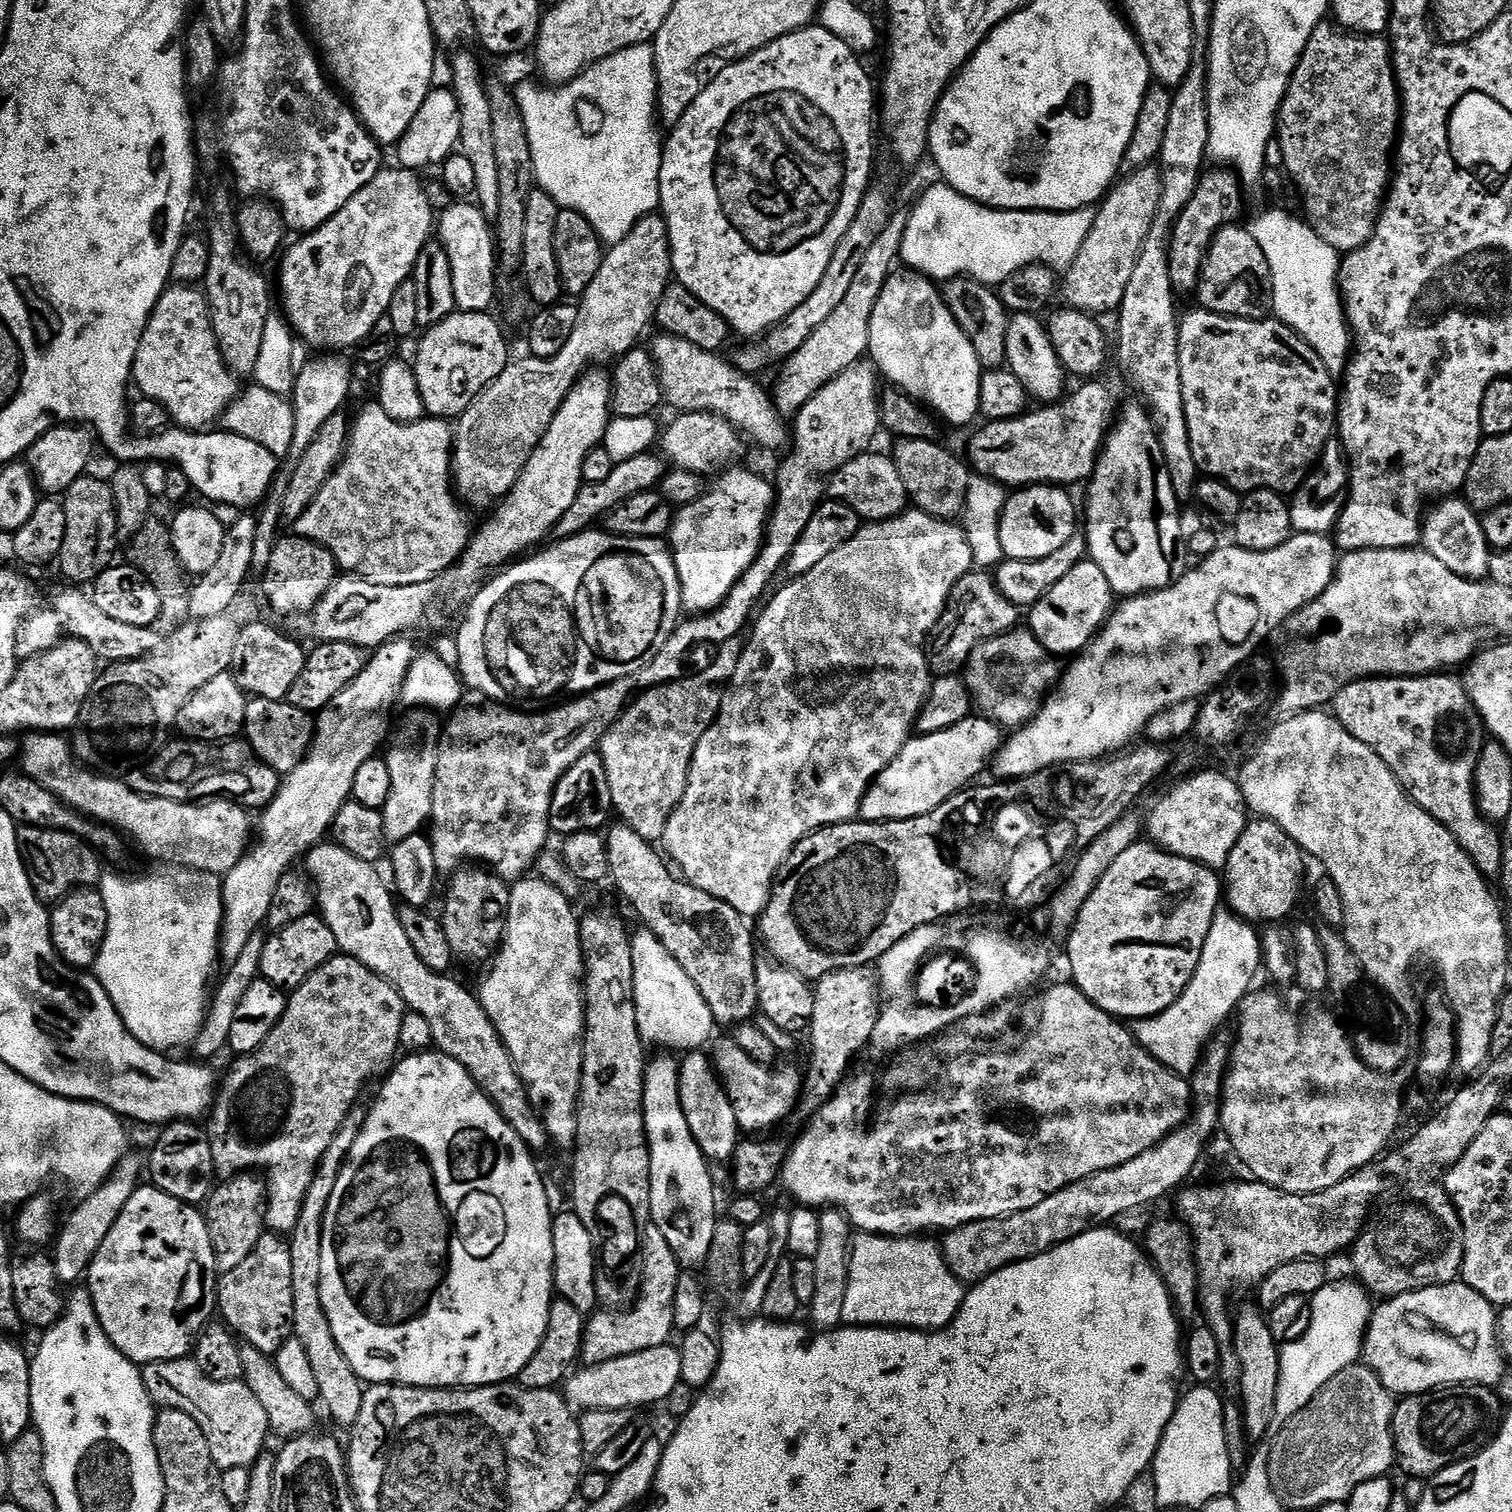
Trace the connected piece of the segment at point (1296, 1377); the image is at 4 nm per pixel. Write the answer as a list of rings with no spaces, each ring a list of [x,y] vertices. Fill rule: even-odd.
[[[1324,1284],[1322,1290],[1310,1298],[1310,1311],[1302,1331],[1281,1347],[1277,1421],[1294,1418],[1294,1414],[1306,1407],[1316,1397],[1318,1390],[1322,1390],[1322,1386],[1334,1378],[1334,1374],[1361,1359],[1364,1335],[1368,1332],[1368,1321],[1374,1311],[1374,1300],[1363,1287],[1352,1284]]]

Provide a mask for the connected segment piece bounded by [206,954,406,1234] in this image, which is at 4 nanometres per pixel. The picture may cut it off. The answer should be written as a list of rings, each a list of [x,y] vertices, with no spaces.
[[[337,954],[330,957],[329,960],[327,960],[327,962],[322,966],[318,966],[318,970],[314,970],[314,974],[310,974],[310,978],[306,978],[306,982],[302,982],[302,986],[291,989],[290,995],[288,996],[288,1005],[286,1006],[286,1010],[282,1014],[282,1018],[278,1022],[278,1026],[274,1026],[274,1030],[270,1030],[270,1038],[266,1038],[266,1042],[262,1042],[262,1046],[258,1049],[258,1051],[251,1052],[245,1056],[236,1056],[235,1059],[233,1059],[234,1062],[232,1064],[232,1069],[230,1069],[225,1076],[222,1076],[216,1090],[216,1100],[212,1103],[212,1111],[206,1120],[206,1135],[208,1141],[210,1142],[210,1146],[212,1147],[212,1160],[214,1163],[216,1163],[216,1172],[219,1173],[219,1175],[222,1174],[221,1177],[224,1178],[231,1178],[237,1174],[248,1174],[253,1170],[260,1170],[256,1168],[265,1168],[265,1170],[268,1171],[268,1176],[266,1175],[267,1203],[265,1203],[264,1206],[264,1222],[265,1225],[271,1229],[271,1231],[277,1234],[290,1234],[294,1230],[294,1226],[298,1222],[298,1214],[302,1210],[302,1201],[304,1201],[306,1198],[306,1190],[310,1190],[310,1182],[314,1178],[316,1168],[320,1164],[320,1159],[324,1154],[326,1154],[326,1146],[330,1146],[330,1142],[334,1142],[334,1134],[338,1134],[338,1126],[342,1126],[342,1118],[346,1118],[346,1114],[350,1114],[350,1110],[357,1107],[359,1100],[356,1099],[358,1099],[360,1096],[360,1087],[362,1087],[367,1080],[374,1079],[375,1076],[381,1075],[380,1077],[383,1077],[385,1073],[387,1073],[389,1069],[393,1067],[394,1061],[397,1059],[396,1052],[399,1053],[401,1051],[400,1034],[402,1032],[402,1018],[404,1017],[405,1011],[406,1005],[404,1003],[404,999],[397,994],[397,992],[394,990],[394,986],[390,982],[380,979],[378,974],[374,974],[366,966],[362,966],[362,962],[358,962],[354,957]]]

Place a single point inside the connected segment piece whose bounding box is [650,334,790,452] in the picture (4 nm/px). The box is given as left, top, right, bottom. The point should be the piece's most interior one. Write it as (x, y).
(693, 380)

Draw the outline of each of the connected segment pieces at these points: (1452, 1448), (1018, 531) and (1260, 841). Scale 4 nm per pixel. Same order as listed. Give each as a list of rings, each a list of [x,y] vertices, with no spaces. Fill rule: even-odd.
[[[1479,1384],[1449,1386],[1420,1396],[1405,1396],[1392,1418],[1396,1464],[1408,1478],[1431,1478],[1451,1464],[1475,1456],[1498,1431],[1500,1400],[1493,1389]]]
[[[1034,484],[1013,491],[1002,510],[1000,545],[1010,560],[1041,560],[1073,543],[1076,504],[1065,489],[1051,484]]]
[[[1249,819],[1222,870],[1222,896],[1232,915],[1253,926],[1279,925],[1279,920],[1286,919],[1300,900],[1304,860],[1305,853],[1285,834],[1282,826],[1273,820]]]

